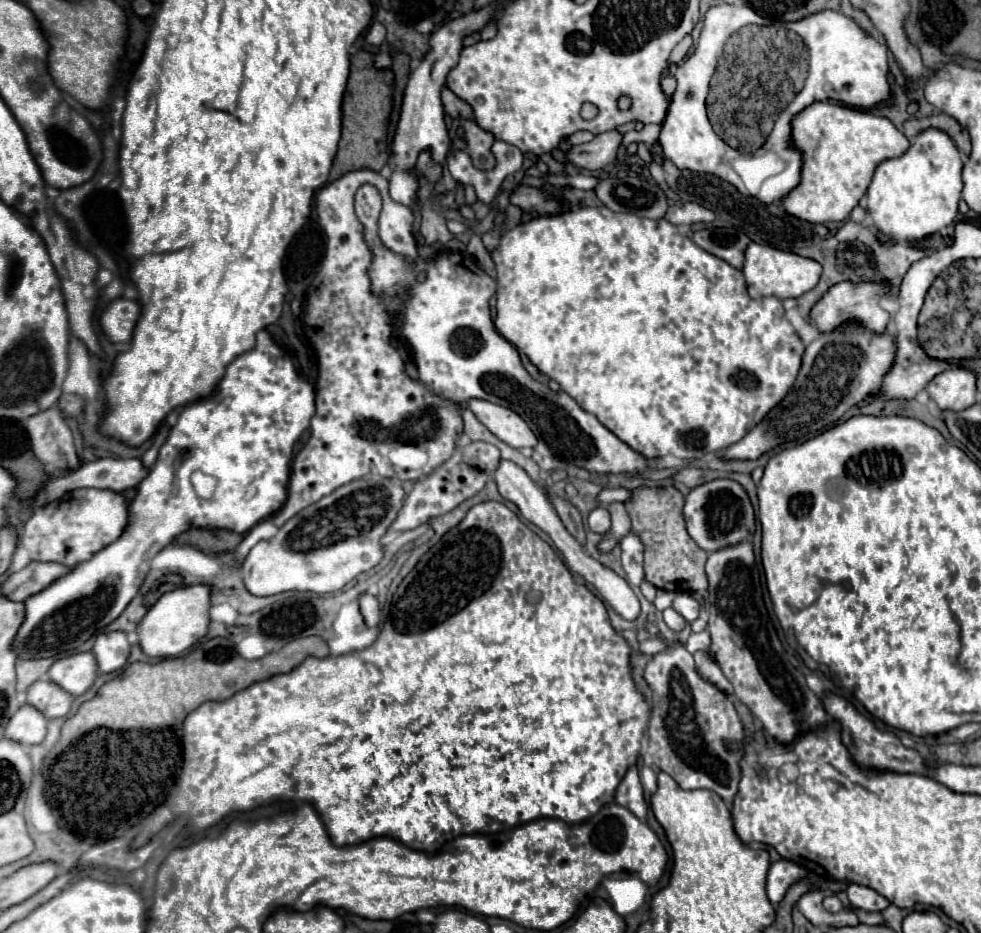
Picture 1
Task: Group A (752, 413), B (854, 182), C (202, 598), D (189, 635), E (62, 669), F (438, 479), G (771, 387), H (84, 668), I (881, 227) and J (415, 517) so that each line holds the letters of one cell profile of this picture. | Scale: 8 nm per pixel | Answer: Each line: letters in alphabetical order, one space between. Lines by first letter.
A G
B
C D
E H
F J
I

